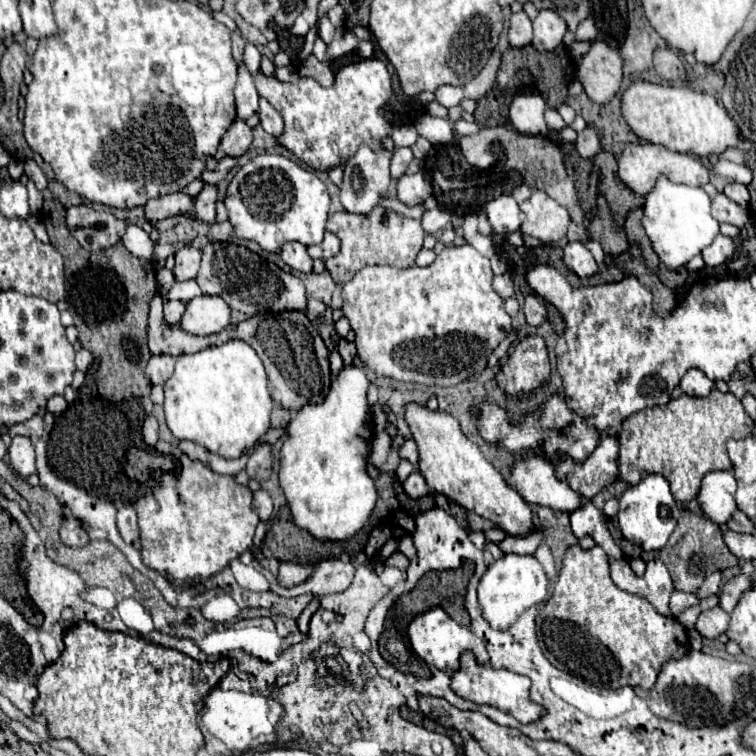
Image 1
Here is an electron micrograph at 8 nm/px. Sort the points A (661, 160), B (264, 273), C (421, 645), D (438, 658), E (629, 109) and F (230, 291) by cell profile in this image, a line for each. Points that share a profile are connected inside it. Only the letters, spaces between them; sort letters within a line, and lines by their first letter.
A
B F
C D
E

